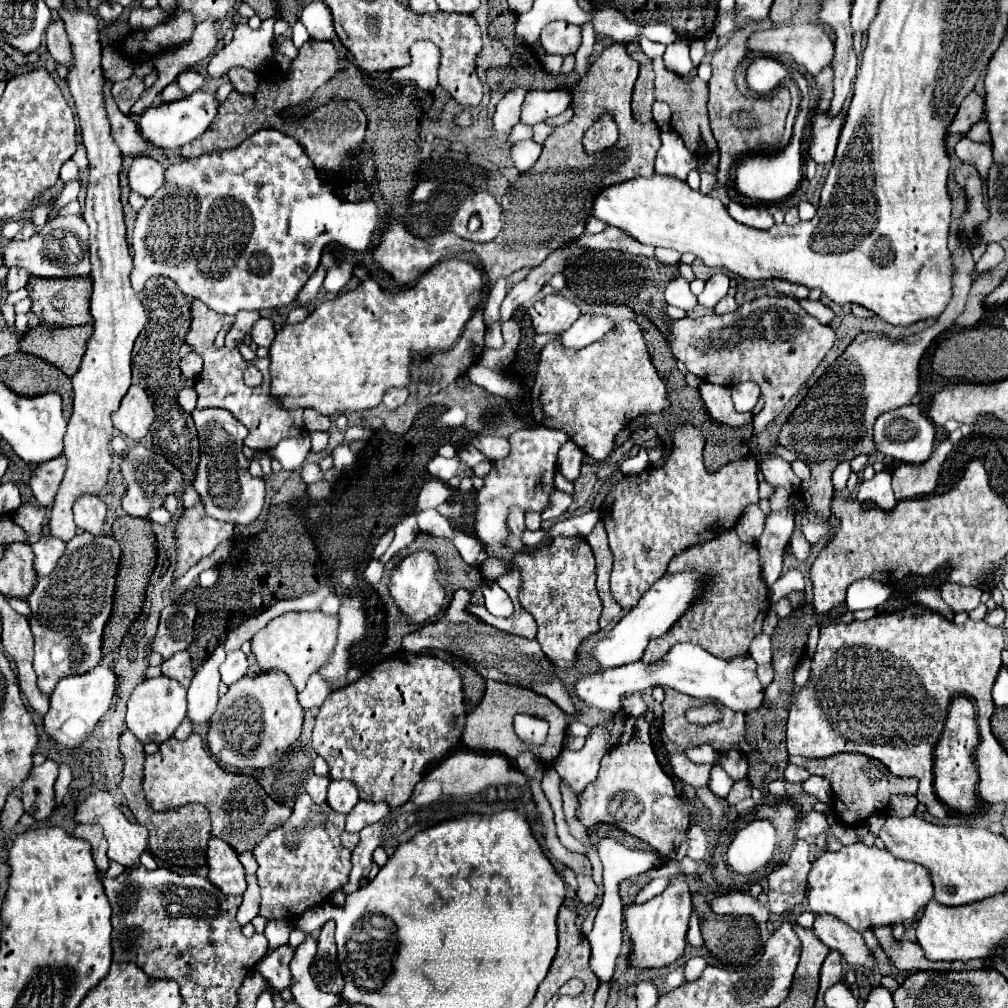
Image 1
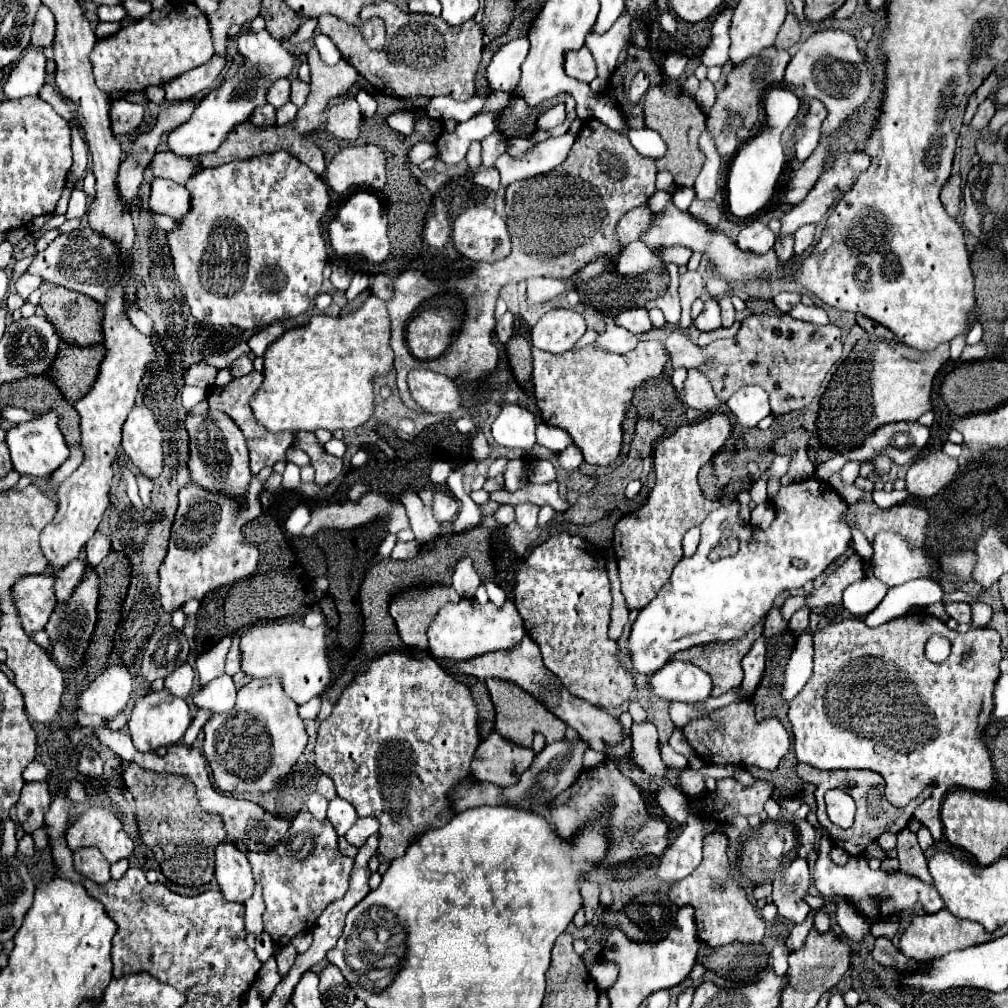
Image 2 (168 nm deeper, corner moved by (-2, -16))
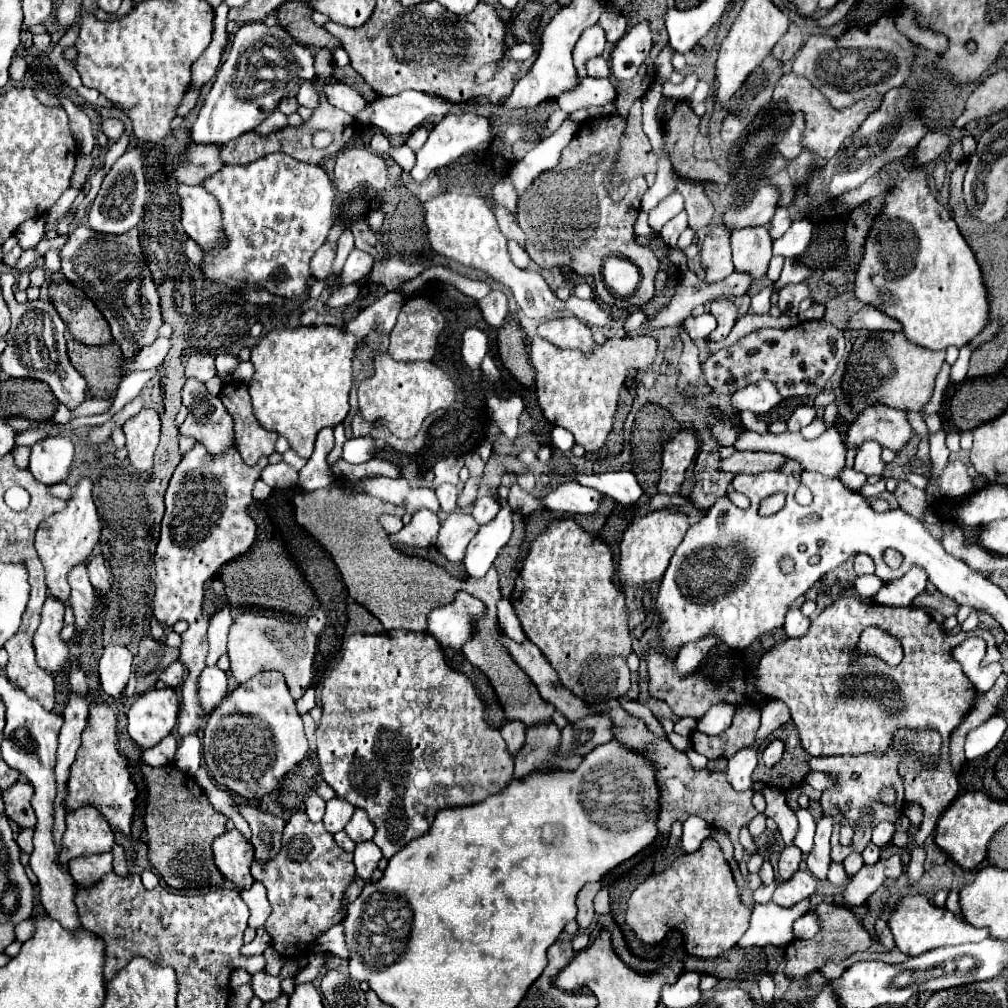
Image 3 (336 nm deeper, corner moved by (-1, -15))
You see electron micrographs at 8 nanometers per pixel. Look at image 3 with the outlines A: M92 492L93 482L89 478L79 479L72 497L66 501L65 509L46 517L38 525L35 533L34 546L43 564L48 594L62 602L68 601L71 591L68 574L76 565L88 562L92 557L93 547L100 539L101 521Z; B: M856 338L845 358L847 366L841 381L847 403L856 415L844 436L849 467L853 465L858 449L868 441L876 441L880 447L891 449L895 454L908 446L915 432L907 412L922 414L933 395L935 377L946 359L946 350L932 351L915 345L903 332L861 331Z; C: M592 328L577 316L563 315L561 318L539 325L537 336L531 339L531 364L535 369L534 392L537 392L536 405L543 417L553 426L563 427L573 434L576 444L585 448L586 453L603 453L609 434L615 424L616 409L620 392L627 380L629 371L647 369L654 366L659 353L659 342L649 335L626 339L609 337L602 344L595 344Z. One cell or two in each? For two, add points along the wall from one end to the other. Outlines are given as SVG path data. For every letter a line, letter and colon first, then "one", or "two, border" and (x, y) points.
A: one
B: two, border (906, 412), (883, 403), (872, 403), (856, 416)
C: two, border (537, 336), (560, 348), (580, 349), (583, 352), (590, 351), (594, 343)

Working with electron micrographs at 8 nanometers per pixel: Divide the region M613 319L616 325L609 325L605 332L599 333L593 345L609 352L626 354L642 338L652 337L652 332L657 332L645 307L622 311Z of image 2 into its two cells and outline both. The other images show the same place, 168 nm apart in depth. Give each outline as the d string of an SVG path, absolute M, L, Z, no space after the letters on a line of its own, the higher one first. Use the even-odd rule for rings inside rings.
M645 307L622 311L613 319L616 325L630 330L630 332L642 338L652 337L654 336L652 332L657 332L652 321L650 321L648 311L645 310Z
M612 324L607 327L605 332L599 333L593 345L609 352L626 354L632 351L641 340L642 337L630 332L630 330Z

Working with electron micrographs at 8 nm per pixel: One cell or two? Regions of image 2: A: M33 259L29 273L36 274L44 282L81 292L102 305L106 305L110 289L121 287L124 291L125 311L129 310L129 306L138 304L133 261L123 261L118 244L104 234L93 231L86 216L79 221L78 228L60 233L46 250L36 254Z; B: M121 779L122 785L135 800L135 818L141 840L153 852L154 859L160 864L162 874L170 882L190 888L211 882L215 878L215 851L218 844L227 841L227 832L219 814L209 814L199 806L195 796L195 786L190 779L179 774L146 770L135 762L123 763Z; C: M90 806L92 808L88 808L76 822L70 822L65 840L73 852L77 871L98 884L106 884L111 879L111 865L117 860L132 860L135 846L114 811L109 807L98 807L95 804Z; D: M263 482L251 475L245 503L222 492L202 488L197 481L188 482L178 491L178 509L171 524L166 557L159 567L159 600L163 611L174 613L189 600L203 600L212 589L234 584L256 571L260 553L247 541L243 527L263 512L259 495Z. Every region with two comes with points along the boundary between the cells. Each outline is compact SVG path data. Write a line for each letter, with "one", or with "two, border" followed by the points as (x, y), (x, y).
A: one
B: one
C: two, border (73, 853), (81, 847), (94, 846), (110, 865)
D: one

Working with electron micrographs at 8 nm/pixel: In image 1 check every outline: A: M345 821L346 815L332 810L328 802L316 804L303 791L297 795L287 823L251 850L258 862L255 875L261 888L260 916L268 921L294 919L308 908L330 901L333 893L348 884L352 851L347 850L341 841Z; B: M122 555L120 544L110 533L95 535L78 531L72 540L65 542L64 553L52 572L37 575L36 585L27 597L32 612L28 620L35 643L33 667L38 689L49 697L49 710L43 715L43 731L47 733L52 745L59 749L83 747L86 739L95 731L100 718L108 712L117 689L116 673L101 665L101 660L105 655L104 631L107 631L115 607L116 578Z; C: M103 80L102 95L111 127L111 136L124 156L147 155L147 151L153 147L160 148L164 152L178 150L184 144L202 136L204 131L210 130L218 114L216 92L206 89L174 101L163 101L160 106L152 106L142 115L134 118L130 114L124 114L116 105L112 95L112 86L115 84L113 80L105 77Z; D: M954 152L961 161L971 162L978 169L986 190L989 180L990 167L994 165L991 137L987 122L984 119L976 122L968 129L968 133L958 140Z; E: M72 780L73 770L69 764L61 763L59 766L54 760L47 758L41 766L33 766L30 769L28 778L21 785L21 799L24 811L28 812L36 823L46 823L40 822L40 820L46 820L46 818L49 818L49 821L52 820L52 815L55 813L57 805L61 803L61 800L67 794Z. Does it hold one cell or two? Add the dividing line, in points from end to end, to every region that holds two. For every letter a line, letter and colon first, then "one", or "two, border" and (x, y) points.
A: one
B: two, border (100, 665), (96, 665), (83, 673), (69, 674), (62, 677), (52, 688), (49, 697)
C: two, border (136, 118), (135, 122), (138, 131), (153, 146)
D: two, border (965, 137), (976, 142), (990, 144)
E: two, border (59, 766), (58, 775), (54, 782), (55, 802), (57, 804)

